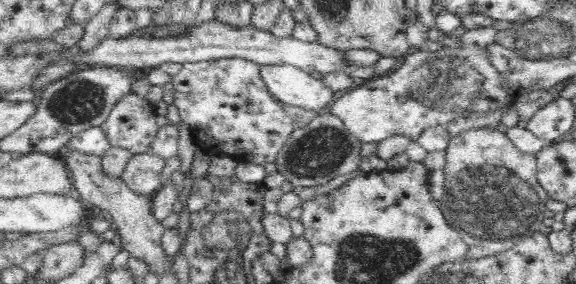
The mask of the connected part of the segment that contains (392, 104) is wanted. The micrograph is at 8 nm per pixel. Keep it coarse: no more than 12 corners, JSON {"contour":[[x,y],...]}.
{"contour":[[483,48],[410,51],[326,109],[363,144],[513,103]]}

